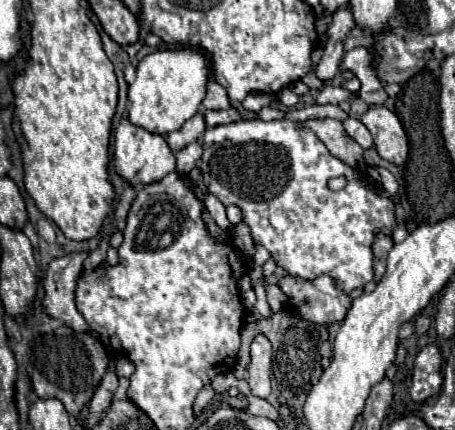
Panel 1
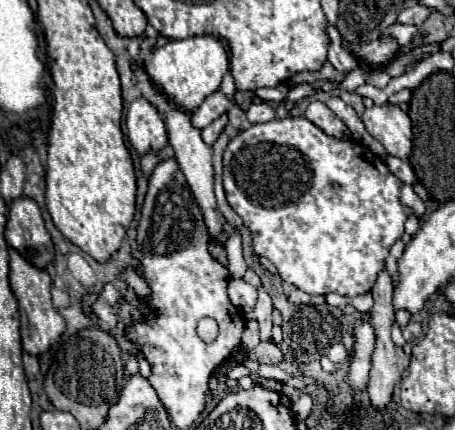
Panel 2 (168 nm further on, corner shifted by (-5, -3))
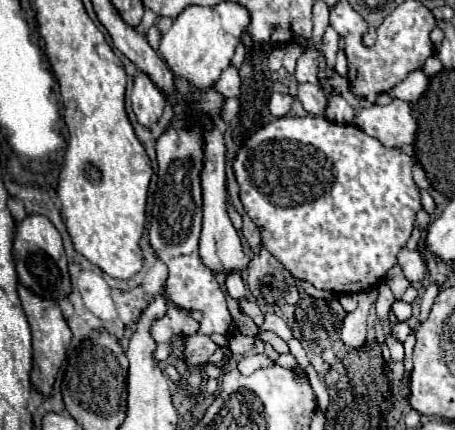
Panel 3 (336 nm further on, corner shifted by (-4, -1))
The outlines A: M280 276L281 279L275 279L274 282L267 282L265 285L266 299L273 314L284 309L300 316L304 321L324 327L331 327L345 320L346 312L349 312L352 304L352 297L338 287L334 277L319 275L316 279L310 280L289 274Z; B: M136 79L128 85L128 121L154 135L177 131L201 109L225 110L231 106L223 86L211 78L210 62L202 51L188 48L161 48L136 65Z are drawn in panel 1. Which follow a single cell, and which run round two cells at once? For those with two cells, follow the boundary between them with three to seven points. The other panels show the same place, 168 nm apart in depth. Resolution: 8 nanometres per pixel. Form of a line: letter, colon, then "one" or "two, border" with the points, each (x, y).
A: two, border (274, 281), (286, 296), (283, 308)
B: two, border (210, 77), (205, 83), (205, 93), (201, 101), (201, 108)

